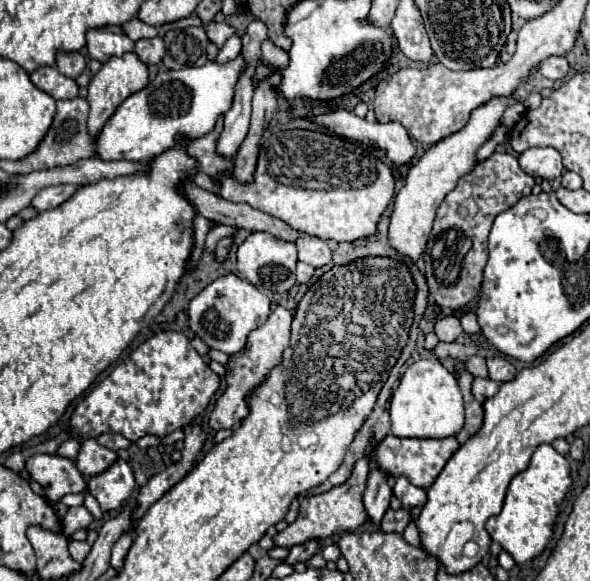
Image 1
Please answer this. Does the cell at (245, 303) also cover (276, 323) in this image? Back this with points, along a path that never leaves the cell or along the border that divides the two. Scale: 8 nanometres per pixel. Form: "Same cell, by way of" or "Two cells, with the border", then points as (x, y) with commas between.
Two cells, with the border (230, 357), (233, 354), (238, 354), (245, 348), (249, 334), (253, 330), (265, 324), (274, 304)

